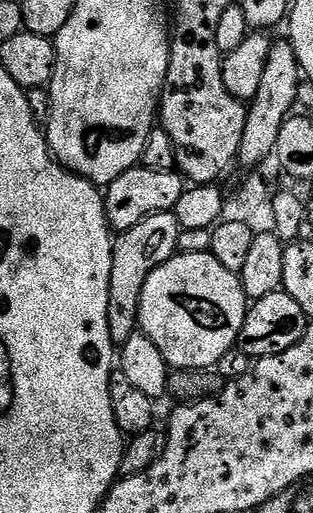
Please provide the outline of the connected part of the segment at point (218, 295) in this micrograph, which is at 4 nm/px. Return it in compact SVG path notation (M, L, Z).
M183 251L171 256L166 263L159 265L159 269L155 269L155 273L151 273L151 277L147 277L137 322L140 334L155 341L170 368L178 371L204 367L213 369L223 353L237 346L250 302L240 275L219 265L208 251Z

